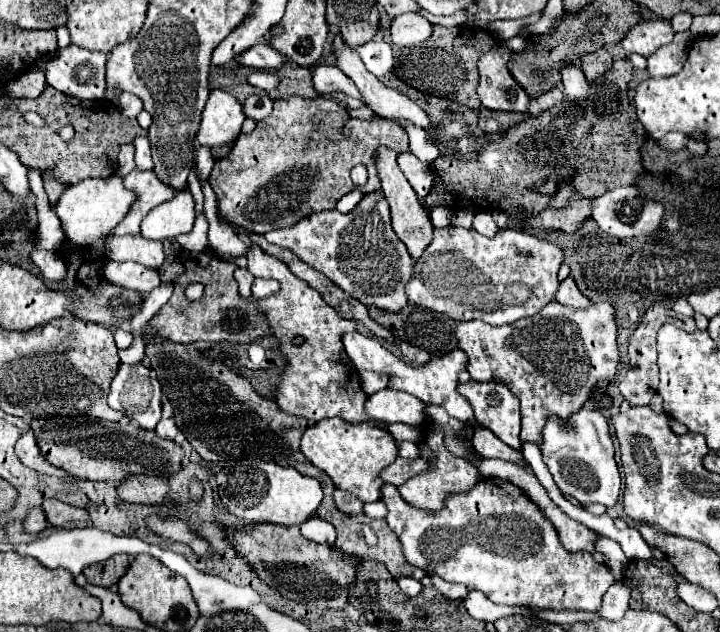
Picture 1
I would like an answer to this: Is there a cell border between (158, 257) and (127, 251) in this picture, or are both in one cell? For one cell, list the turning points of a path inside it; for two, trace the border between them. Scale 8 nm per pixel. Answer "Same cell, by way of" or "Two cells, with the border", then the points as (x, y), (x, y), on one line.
Same cell, by way of (143, 249)

